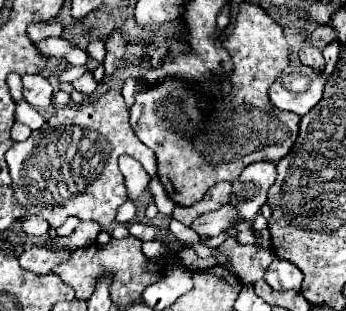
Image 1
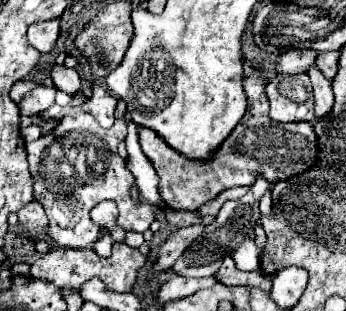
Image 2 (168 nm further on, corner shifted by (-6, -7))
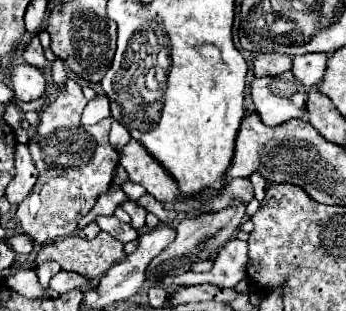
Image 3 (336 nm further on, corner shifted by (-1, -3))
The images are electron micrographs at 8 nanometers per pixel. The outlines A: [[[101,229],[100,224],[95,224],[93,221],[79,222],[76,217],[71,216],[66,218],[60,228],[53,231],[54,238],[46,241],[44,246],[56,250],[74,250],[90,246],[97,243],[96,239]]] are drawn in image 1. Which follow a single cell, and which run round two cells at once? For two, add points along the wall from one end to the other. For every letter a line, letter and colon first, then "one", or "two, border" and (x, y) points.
A: two, border (79, 222), (69, 234), (54, 235)

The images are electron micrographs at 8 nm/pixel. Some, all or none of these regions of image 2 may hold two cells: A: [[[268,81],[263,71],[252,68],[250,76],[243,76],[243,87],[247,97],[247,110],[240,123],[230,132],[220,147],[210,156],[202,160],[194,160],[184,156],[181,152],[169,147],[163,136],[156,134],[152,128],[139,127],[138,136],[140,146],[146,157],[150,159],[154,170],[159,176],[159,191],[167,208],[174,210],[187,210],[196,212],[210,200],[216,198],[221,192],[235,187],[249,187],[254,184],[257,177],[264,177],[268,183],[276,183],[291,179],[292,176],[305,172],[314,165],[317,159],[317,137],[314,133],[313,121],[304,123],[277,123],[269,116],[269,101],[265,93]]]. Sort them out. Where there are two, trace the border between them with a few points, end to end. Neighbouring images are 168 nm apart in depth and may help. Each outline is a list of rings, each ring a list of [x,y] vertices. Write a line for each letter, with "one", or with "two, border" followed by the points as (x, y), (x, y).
A: one

